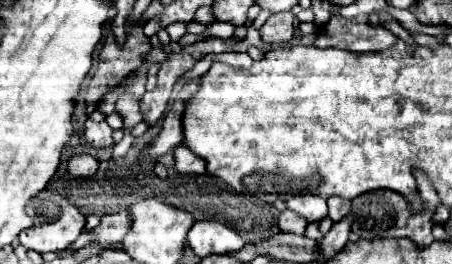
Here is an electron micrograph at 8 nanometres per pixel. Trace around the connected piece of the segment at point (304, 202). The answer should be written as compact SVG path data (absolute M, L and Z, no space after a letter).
M297 194L287 202L287 208L297 212L299 216L303 216L309 222L321 220L327 216L327 202L321 200L319 196L313 194Z

